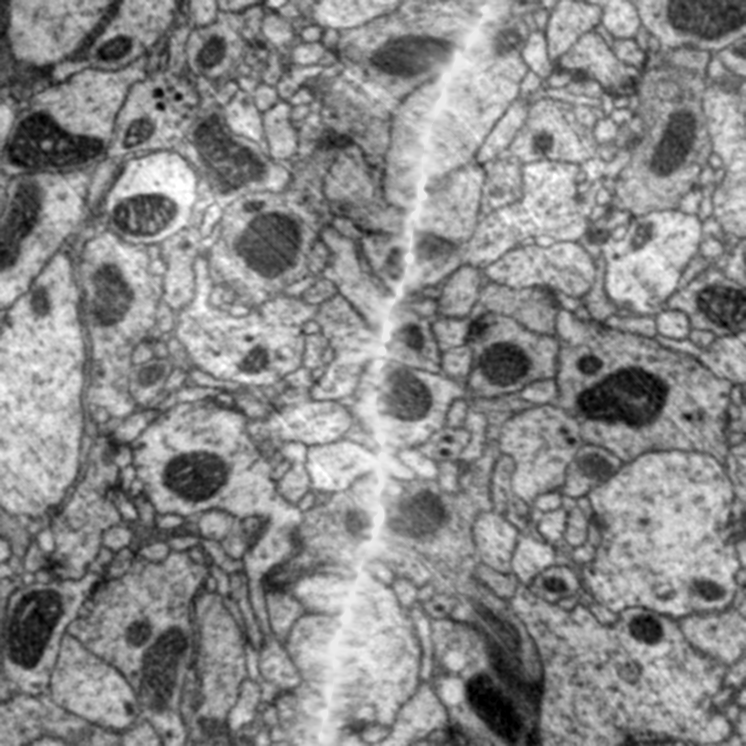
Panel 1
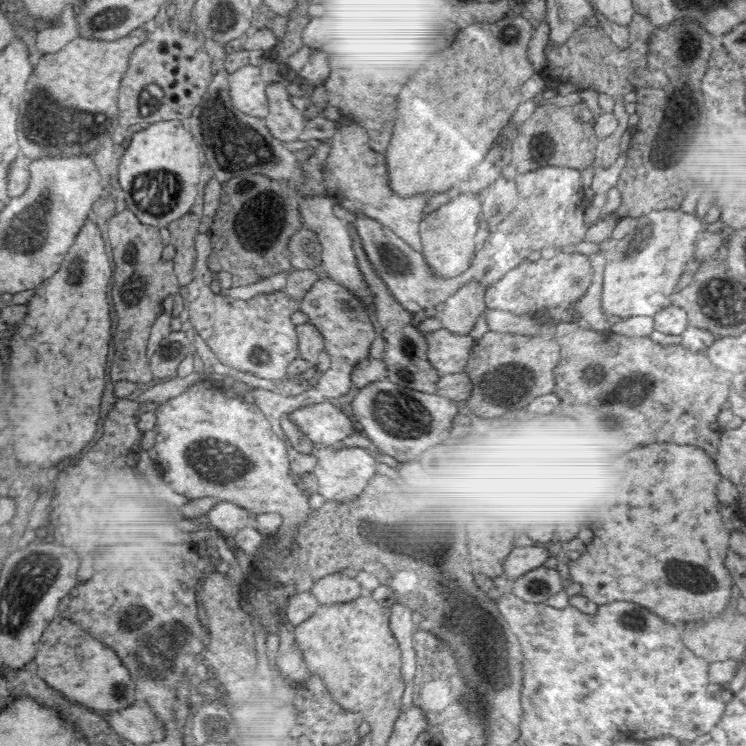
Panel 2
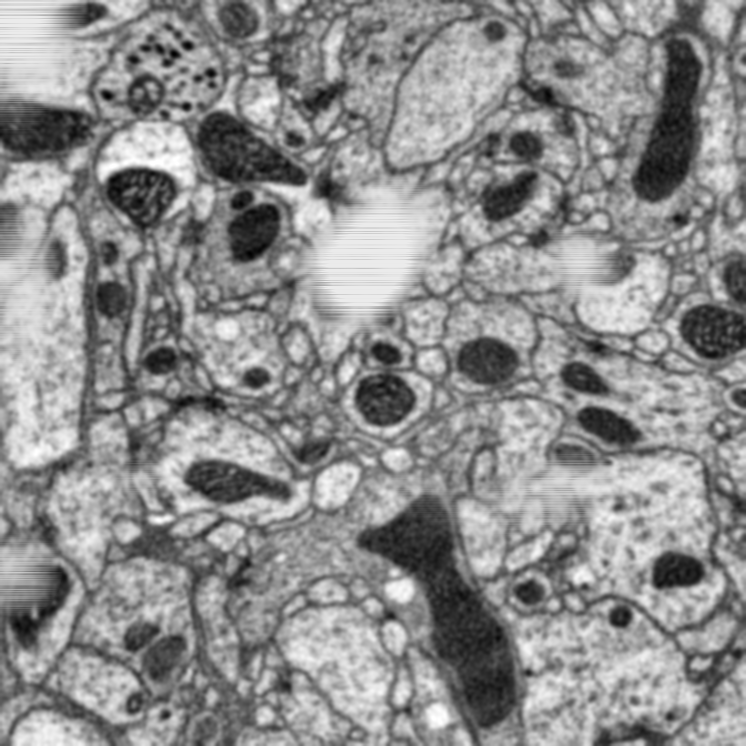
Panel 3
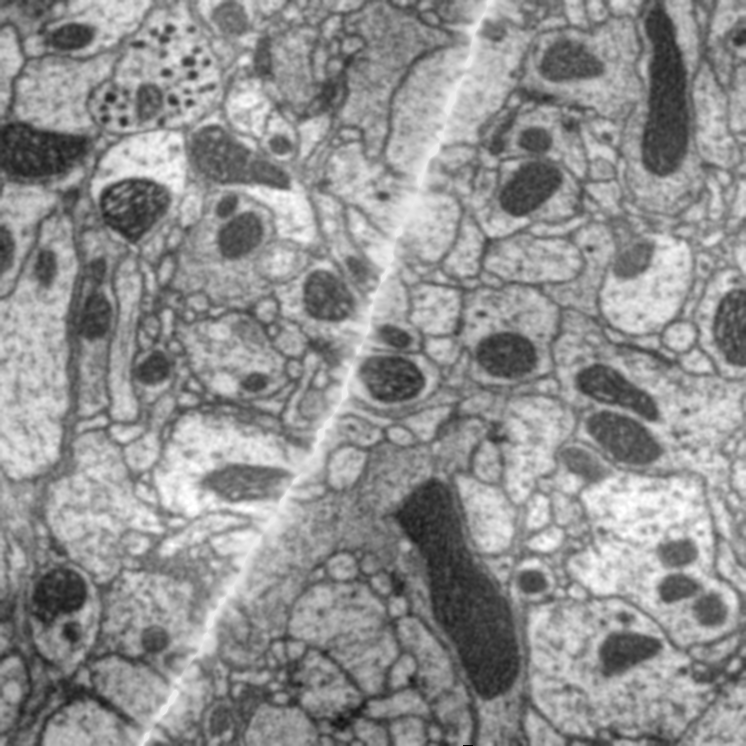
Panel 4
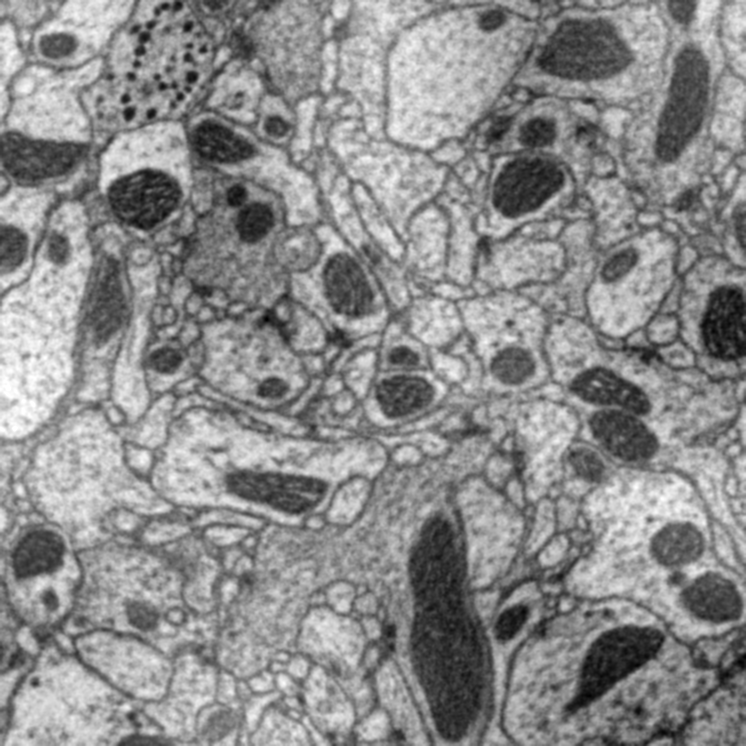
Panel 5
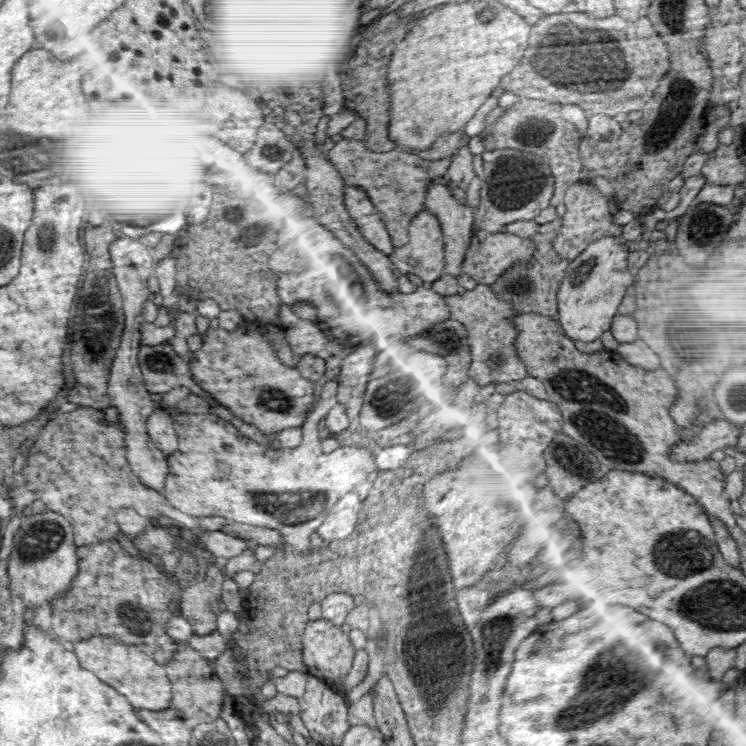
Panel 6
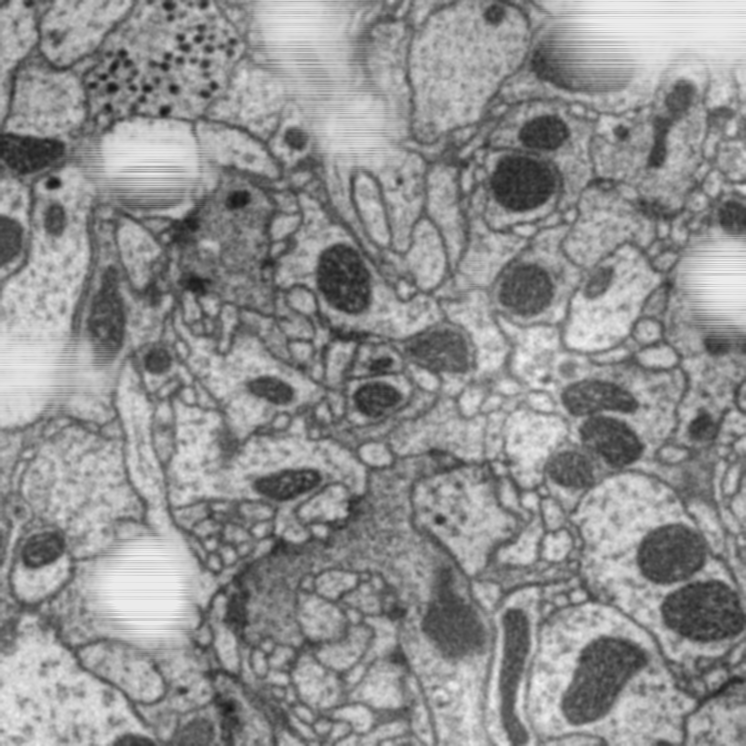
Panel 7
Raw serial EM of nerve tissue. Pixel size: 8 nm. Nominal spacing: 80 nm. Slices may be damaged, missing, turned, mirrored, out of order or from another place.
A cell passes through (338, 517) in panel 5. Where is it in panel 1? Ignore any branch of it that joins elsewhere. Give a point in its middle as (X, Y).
(333, 465)

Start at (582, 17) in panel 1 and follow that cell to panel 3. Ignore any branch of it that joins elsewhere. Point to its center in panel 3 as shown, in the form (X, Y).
(551, 12)

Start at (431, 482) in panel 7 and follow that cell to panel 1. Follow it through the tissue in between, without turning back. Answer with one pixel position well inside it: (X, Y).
(496, 535)

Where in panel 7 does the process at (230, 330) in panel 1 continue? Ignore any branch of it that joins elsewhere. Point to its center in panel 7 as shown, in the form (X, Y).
(253, 386)

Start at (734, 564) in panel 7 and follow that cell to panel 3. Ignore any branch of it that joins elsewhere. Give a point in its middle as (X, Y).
(621, 403)

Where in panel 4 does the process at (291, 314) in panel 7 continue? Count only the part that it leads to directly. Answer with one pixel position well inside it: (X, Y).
(292, 343)

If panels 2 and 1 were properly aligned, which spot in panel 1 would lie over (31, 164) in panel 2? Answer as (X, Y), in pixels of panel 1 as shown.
(9, 190)

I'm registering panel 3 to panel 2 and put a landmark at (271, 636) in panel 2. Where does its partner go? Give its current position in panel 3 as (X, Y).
(257, 634)

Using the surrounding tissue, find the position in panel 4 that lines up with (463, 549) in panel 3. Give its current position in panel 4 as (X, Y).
(469, 528)

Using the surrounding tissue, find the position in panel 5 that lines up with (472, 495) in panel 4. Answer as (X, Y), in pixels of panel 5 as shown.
(482, 519)

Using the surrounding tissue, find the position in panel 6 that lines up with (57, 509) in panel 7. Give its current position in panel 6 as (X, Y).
(55, 490)

